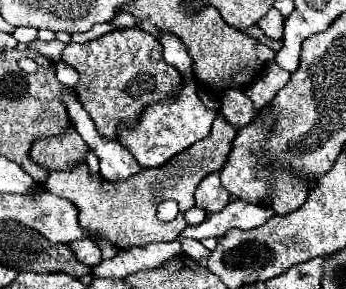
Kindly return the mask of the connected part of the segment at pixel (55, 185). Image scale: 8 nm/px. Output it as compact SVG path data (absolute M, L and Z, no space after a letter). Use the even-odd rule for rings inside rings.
M218 116L212 124L210 136L204 140L198 140L188 150L176 154L166 164L158 168L140 170L126 182L108 182L102 176L88 176L88 166L76 166L72 170L60 172L50 170L48 180L44 182L44 188L52 194L70 200L78 210L78 222L84 230L90 234L104 238L112 242L116 248L132 248L132 246L146 246L150 242L172 242L176 236L186 228L184 212L194 206L194 190L196 186L206 178L210 172L222 170L236 136L236 128L230 126L222 116ZM164 200L176 200L180 214L172 222L162 222L156 216L158 204Z

